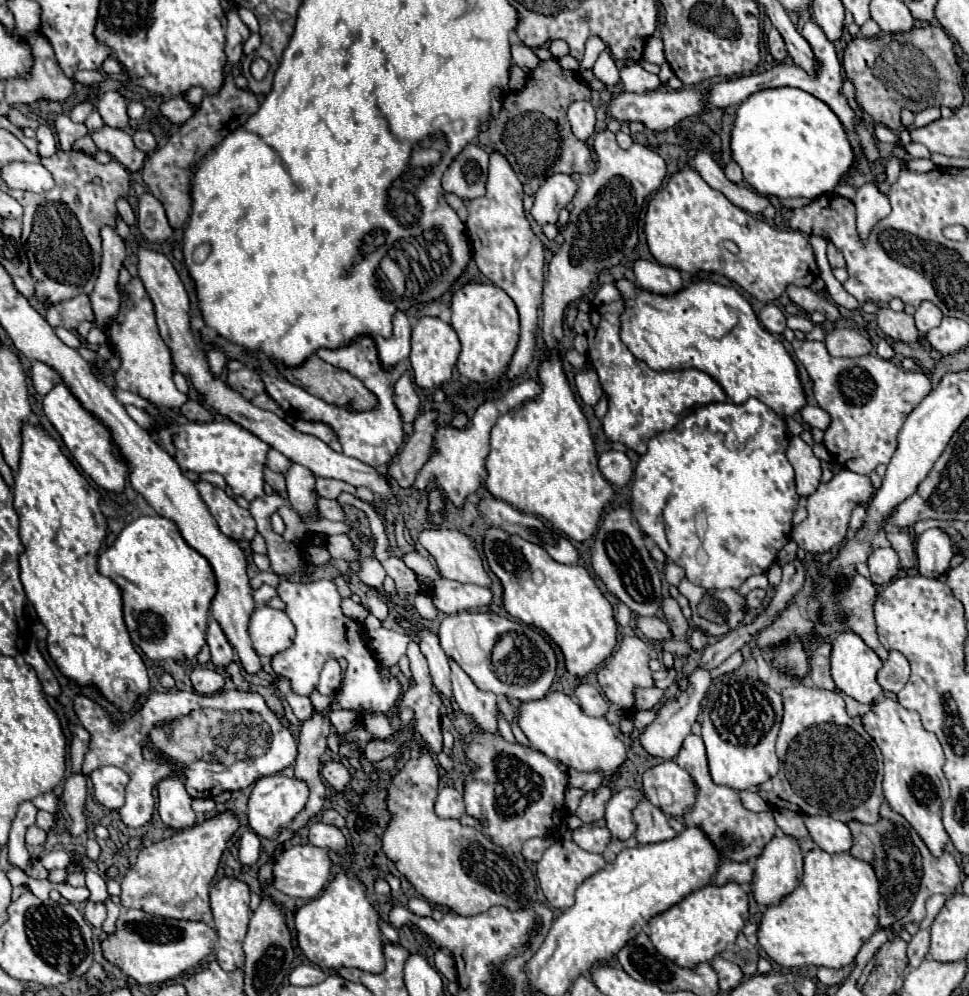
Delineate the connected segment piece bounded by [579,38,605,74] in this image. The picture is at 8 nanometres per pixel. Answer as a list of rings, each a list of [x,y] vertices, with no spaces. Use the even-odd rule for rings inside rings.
[[[589,38],[589,40],[587,40],[587,48],[585,48],[585,56],[583,56],[581,64],[579,64],[579,72],[583,74],[583,72],[591,70],[591,66],[595,64],[597,56],[599,56],[603,50],[605,50],[605,44],[603,44],[599,38]]]

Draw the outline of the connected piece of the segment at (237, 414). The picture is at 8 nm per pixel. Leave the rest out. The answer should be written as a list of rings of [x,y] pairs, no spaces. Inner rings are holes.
[[[139,248],[139,278],[145,284],[153,304],[155,304],[155,314],[157,314],[157,326],[161,332],[161,338],[165,340],[165,344],[171,350],[171,358],[173,358],[173,366],[177,372],[181,372],[183,376],[187,376],[191,380],[191,384],[195,386],[195,390],[203,396],[203,400],[207,402],[207,406],[211,408],[211,412],[221,414],[223,418],[233,420],[235,424],[241,424],[245,430],[253,432],[257,438],[261,438],[263,442],[267,442],[271,448],[279,450],[281,454],[285,454],[291,462],[295,464],[303,464],[305,468],[309,468],[315,476],[323,476],[323,478],[335,478],[335,480],[343,480],[355,488],[365,486],[369,488],[375,496],[379,496],[381,500],[389,502],[395,496],[395,488],[391,486],[391,482],[385,476],[379,476],[375,468],[359,462],[357,458],[349,458],[345,454],[339,454],[335,450],[331,450],[325,442],[321,442],[315,436],[303,434],[299,430],[295,430],[289,422],[285,422],[283,418],[279,418],[277,414],[269,412],[269,410],[261,410],[257,408],[253,402],[249,402],[245,396],[239,396],[239,392],[235,392],[221,376],[215,376],[209,370],[209,362],[205,352],[201,350],[195,332],[191,328],[191,318],[189,318],[189,296],[185,292],[185,286],[179,278],[179,274],[175,272],[173,264],[163,256],[157,254],[153,250],[145,250]]]

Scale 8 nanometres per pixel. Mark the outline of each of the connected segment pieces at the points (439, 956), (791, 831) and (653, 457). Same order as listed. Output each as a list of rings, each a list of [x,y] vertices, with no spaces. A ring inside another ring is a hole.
[[[437,950],[435,952],[435,968],[439,974],[443,974],[447,980],[455,980],[455,964],[453,964],[453,958],[447,956],[445,952]]]
[[[775,810],[773,814],[775,814],[777,826],[785,834],[797,838],[803,852],[809,852],[815,848],[815,842],[811,840],[811,834],[807,832],[807,826],[803,824],[803,816],[799,816],[797,812],[791,812],[791,810]]]
[[[751,398],[743,404],[733,404],[733,402],[721,402],[721,404],[707,404],[707,406],[699,406],[695,408],[691,414],[687,414],[675,428],[661,432],[657,436],[653,436],[649,440],[649,450],[645,456],[639,458],[637,468],[635,468],[635,480],[633,480],[633,488],[631,488],[631,500],[633,500],[633,514],[635,520],[639,520],[639,528],[643,534],[647,534],[649,538],[653,538],[653,542],[661,548],[661,538],[665,538],[665,542],[669,544],[669,548],[665,550],[667,558],[675,564],[679,564],[687,578],[705,588],[705,590],[723,590],[723,588],[739,588],[749,576],[753,574],[763,574],[777,558],[779,550],[789,542],[791,538],[791,520],[793,520],[793,512],[797,510],[799,504],[799,494],[795,492],[795,478],[793,478],[793,468],[785,456],[787,446],[789,446],[789,430],[787,430],[787,420],[783,416],[779,416],[777,412],[773,412],[771,408],[767,408],[761,400]]]

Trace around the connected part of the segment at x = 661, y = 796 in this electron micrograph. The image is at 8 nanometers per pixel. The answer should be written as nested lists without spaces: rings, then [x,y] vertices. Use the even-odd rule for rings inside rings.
[[[671,760],[661,762],[643,774],[643,790],[657,808],[675,818],[683,818],[683,812],[691,808],[691,800],[695,800],[691,776]]]

